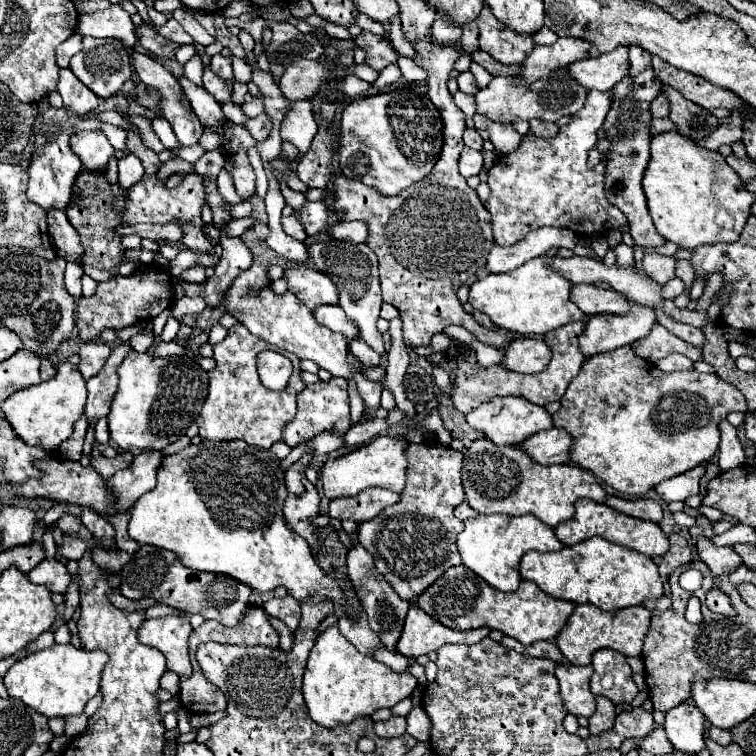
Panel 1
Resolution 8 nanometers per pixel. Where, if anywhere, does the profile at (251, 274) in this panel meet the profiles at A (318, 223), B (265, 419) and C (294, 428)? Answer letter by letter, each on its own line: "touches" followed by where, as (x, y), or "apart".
A: apart
B: touches (268, 341)
C: touches (339, 377)

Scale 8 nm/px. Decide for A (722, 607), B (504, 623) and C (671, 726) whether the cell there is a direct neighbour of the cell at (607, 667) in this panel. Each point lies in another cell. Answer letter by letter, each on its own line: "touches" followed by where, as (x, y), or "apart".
A: apart
B: apart
C: apart

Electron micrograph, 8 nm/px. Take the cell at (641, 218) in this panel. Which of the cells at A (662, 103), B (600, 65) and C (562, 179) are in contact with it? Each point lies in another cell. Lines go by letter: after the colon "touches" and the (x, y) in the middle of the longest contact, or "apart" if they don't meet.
A: touches (651, 104)
B: touches (626, 73)
C: touches (609, 200)

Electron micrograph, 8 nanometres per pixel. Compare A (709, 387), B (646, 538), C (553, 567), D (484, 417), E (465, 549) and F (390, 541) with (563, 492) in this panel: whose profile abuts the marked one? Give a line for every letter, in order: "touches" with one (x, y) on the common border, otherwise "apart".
A: touches (585, 469)
B: touches (575, 509)
C: apart
D: touches (500, 445)
E: touches (518, 515)
F: touches (460, 477)

